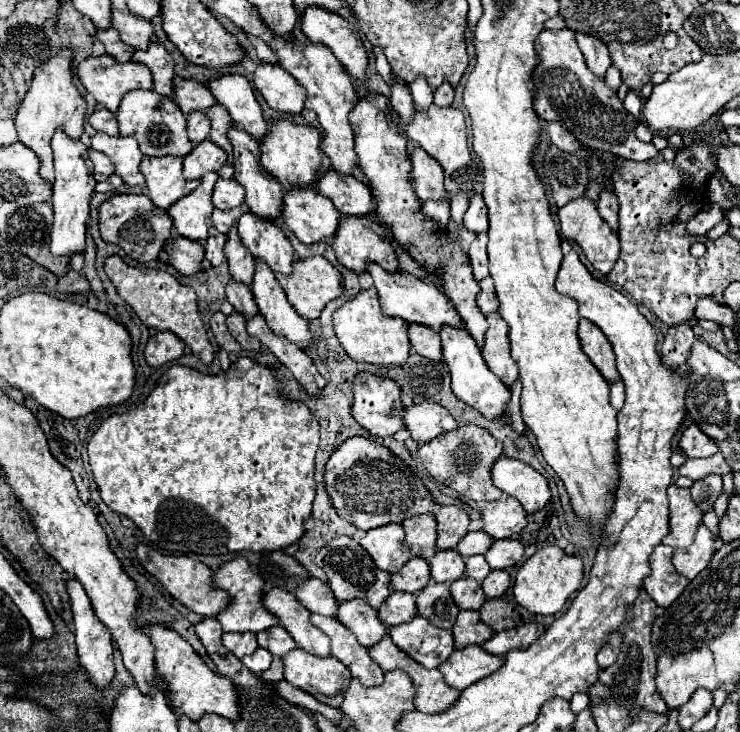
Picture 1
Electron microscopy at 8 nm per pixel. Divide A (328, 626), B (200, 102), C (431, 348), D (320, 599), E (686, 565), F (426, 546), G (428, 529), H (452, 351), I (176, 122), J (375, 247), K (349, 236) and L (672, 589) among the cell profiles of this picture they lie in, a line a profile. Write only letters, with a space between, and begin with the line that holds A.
A
B
C
D
E
F G
H
I
J K
L

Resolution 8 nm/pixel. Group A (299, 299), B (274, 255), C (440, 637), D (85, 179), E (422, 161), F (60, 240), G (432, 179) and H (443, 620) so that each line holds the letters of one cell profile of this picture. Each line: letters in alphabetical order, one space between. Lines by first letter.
A
B
C
D F
E G
H

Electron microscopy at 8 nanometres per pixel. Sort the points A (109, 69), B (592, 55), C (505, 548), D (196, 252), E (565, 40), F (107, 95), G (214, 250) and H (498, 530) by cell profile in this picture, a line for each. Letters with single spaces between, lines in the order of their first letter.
A F
B
C
D
E
G
H

